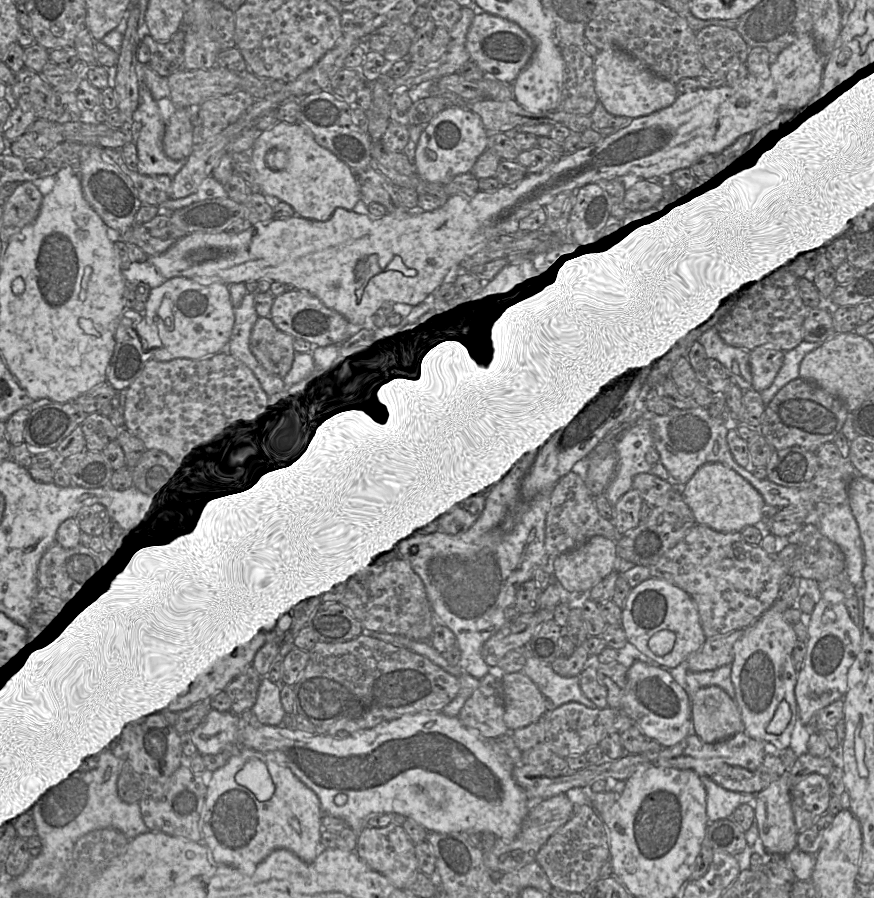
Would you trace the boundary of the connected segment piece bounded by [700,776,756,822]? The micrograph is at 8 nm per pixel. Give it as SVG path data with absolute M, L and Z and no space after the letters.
M700 776L707 792L707 817L716 821L729 819L735 809L741 804L753 803L756 794L730 791L718 785L707 776Z

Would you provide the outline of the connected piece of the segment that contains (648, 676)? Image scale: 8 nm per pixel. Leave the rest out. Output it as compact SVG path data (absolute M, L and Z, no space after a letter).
M636 661L628 669L621 708L647 738L656 740L662 748L672 747L693 733L691 701L685 689L668 671L644 662Z

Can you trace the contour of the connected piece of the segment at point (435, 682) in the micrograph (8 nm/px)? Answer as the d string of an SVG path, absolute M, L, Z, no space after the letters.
M364 633L343 643L318 641L313 645L312 649L308 651L308 655L309 658L302 674L293 685L290 685L293 689L295 702L295 713L293 714L299 714L310 721L315 727L315 733L332 735L335 738L346 737L350 732L371 728L383 721L392 720L404 714L418 713L422 711L440 711L457 695L460 690L459 678L448 673L427 657L406 648L397 647L385 641L367 636Z

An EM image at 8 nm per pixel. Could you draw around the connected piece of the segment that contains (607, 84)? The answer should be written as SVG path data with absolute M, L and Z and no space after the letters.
M618 48L599 50L594 58L594 87L598 101L614 116L636 118L670 106L678 96L672 83Z

